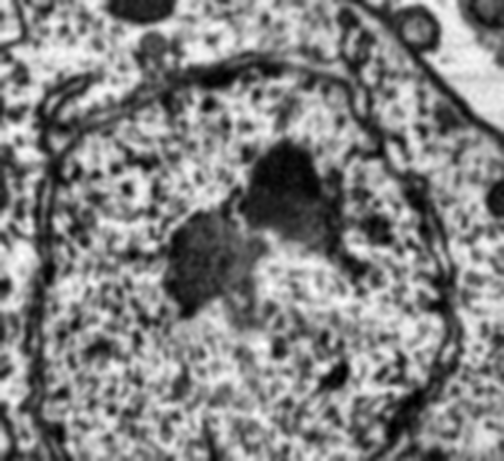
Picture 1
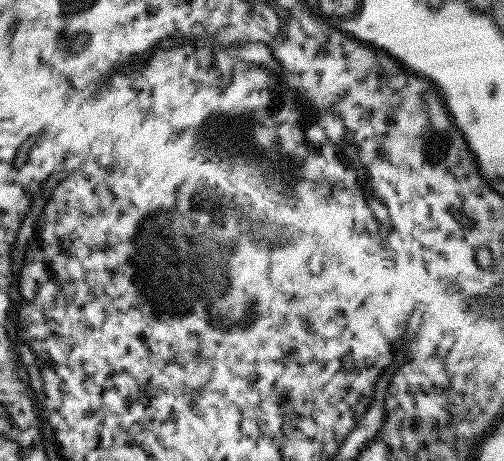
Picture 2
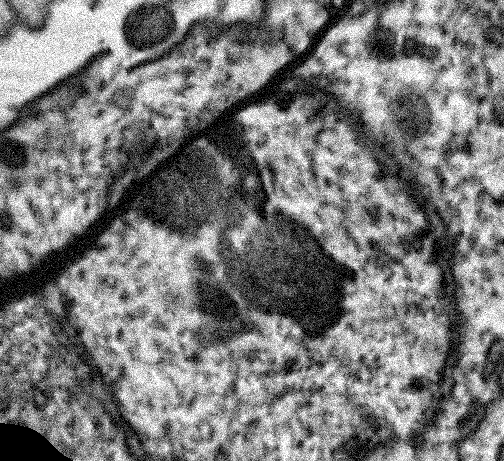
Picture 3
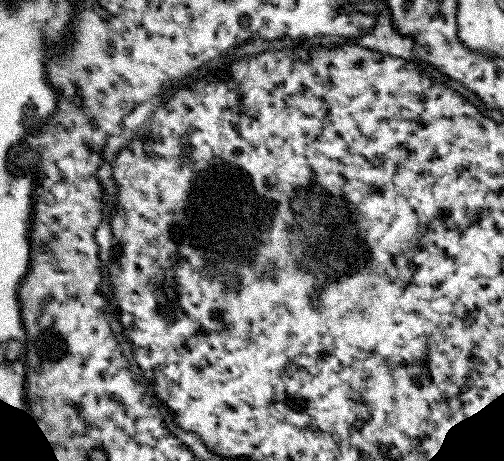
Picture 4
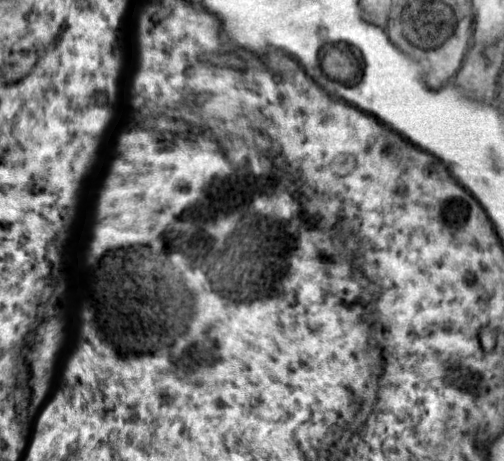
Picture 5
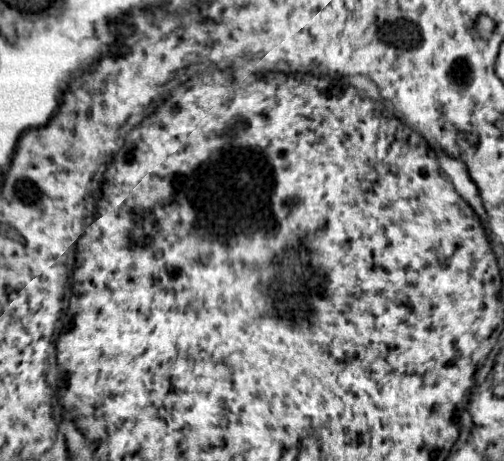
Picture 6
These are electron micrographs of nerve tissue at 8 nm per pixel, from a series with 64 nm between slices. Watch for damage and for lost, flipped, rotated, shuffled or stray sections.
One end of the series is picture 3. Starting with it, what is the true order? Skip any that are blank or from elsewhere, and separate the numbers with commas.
3, 5, 2, 1, 4, 6

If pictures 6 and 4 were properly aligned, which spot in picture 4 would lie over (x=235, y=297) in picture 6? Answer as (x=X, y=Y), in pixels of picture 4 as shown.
(x=286, y=293)

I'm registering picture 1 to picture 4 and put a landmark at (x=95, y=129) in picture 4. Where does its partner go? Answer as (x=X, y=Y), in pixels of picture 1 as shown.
(x=348, y=38)

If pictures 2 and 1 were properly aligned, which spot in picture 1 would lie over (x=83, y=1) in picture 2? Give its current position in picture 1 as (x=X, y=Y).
(x=161, y=7)

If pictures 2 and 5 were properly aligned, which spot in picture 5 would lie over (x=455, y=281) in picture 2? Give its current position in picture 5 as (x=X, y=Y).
(x=453, y=358)

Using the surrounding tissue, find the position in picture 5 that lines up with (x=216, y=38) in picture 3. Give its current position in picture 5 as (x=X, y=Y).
(x=271, y=71)

